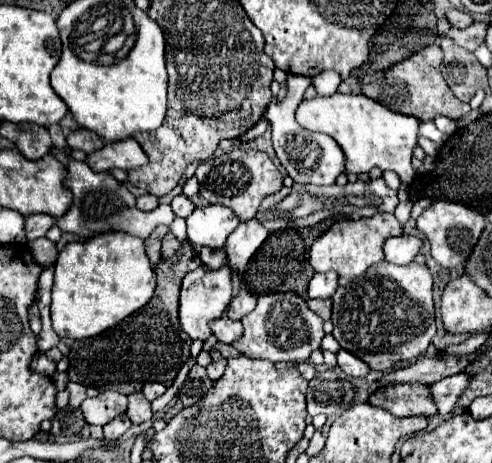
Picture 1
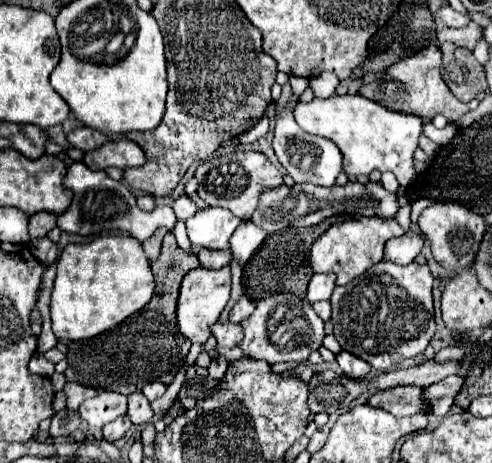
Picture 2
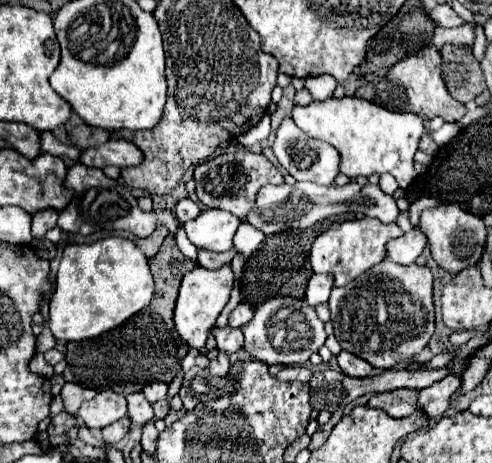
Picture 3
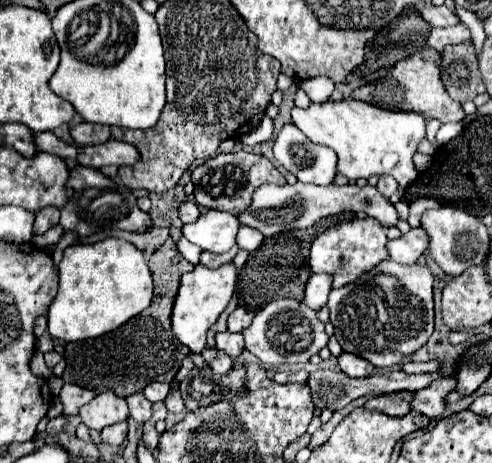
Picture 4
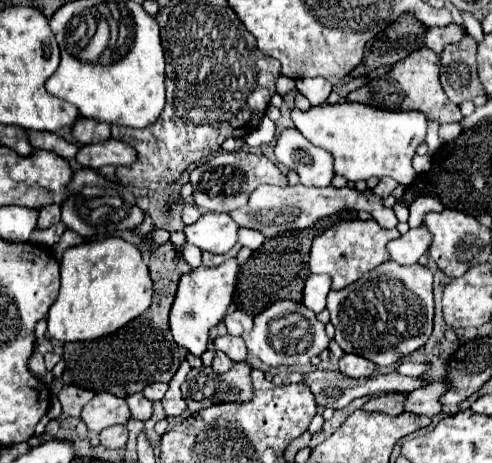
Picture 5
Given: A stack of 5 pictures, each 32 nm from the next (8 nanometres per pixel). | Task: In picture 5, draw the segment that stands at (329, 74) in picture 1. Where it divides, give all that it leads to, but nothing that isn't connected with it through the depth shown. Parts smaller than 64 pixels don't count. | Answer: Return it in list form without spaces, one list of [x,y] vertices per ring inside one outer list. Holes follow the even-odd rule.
[[[300,78],[296,80],[296,88],[300,94],[304,94],[312,106],[318,106],[326,102],[328,94],[332,92],[332,84],[324,78]]]

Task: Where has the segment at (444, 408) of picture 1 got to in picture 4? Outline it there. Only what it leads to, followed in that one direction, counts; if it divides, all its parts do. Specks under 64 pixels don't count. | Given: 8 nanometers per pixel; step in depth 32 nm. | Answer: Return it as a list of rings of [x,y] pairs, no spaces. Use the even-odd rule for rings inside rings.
[[[440,378],[434,380],[428,388],[416,390],[412,394],[412,404],[410,410],[424,414],[428,418],[438,418],[444,412],[444,396],[456,386],[454,378]]]

